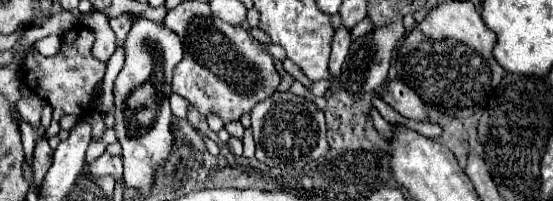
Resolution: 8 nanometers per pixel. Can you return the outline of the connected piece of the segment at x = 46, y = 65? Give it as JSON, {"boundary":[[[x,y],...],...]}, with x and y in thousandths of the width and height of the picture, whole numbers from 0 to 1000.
{"boundary":[[[130,139],[112,179],[112,239],[101,279],[94,289],[76,289],[61,239],[51,269],[51,408],[61,438],[61,468],[69,468],[76,498],[83,498],[94,537],[98,537],[98,587],[94,587],[94,627],[90,657],[83,657],[87,687],[101,677],[101,637],[105,637],[105,597],[116,567],[137,577],[145,587],[156,547],[159,517],[166,517],[166,458],[174,438],[177,408],[184,408],[188,358],[192,358],[192,318],[174,299],[166,279],[166,219],[170,219],[170,159],[159,139]]]}

